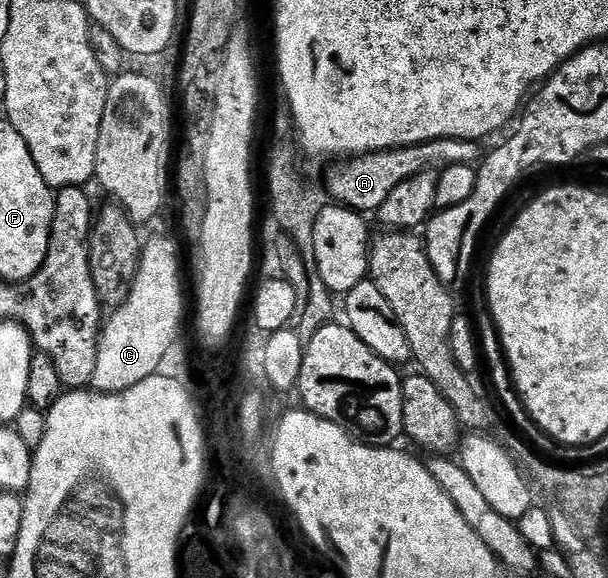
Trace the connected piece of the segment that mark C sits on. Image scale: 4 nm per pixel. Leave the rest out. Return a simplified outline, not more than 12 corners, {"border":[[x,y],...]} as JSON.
{"border":[[147,239],[103,325],[91,387],[152,377],[183,312],[176,246]]}

